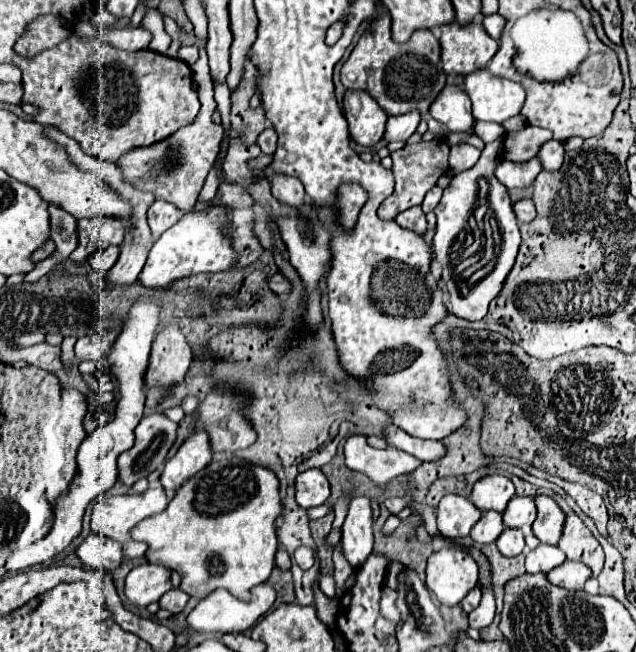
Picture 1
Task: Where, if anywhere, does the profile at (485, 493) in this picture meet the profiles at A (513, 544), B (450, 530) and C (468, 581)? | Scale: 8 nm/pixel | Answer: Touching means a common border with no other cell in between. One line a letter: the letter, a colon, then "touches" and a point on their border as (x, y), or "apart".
A: apart
B: touches (474, 505)
C: apart

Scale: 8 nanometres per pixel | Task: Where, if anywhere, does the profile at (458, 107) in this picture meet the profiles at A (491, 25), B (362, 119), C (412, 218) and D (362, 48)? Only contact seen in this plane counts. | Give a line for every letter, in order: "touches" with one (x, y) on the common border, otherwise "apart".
A: apart
B: apart
C: apart
D: touches (437, 97)

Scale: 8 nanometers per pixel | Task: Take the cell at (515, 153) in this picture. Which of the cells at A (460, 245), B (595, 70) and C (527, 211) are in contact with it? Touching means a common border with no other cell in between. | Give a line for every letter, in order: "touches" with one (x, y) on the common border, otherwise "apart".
A: touches (502, 148)
B: touches (542, 126)
C: apart

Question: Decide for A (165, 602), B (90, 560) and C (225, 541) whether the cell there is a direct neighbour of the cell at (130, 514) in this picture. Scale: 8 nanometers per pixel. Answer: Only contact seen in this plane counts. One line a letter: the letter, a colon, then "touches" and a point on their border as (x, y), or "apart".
A: apart
B: touches (113, 540)
C: touches (140, 522)

